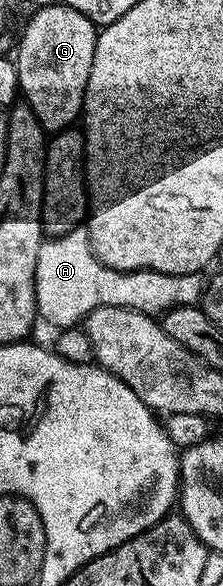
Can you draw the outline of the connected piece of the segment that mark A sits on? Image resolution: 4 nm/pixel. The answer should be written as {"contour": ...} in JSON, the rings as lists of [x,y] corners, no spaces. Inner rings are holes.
{"contour":[[[84,226],[76,227],[63,237],[49,237],[39,249],[39,257],[35,261],[35,297],[37,298],[37,314],[42,320],[53,326],[53,329],[78,326],[85,316],[97,307],[126,307],[132,311],[142,311],[145,315],[160,316],[173,307],[191,307],[200,300],[203,290],[203,279],[196,275],[172,275],[158,271],[116,271],[103,265],[95,257],[89,244],[89,233]]]}

